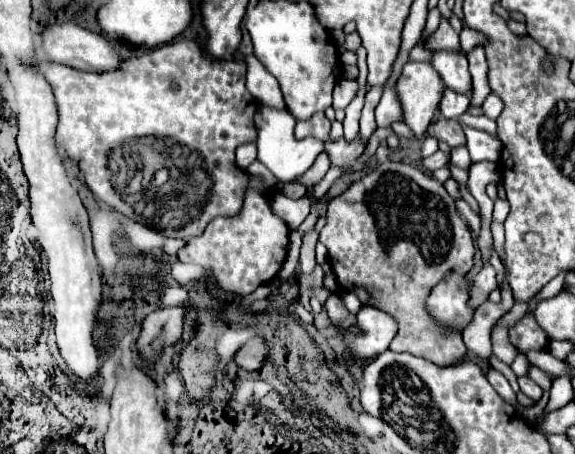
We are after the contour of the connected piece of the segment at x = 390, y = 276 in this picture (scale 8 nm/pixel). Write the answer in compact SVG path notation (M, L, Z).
M384 161L384 163L378 163L376 169L372 173L368 173L366 177L362 177L358 183L354 183L346 193L338 195L336 199L332 199L328 203L328 213L326 213L326 225L322 227L320 231L320 243L324 243L330 251L330 263L334 267L334 273L336 273L336 279L338 283L346 289L346 291L352 291L360 297L362 305L370 305L370 307L376 307L376 309L382 309L386 313L390 313L396 321L398 321L398 335L394 337L390 349L392 351L406 351L406 353L412 353L412 355L418 355L418 357L424 357L424 359L430 359L432 363L436 365L454 365L458 361L464 359L466 355L466 347L462 343L462 333L460 331L452 331L452 335L448 331L444 331L442 327L436 325L436 321L428 315L426 311L426 297L428 293L432 291L434 285L438 285L442 279L446 279L446 275L450 273L456 273L456 275L466 275L472 267L474 267L474 243L472 243L472 233L470 233L470 227L466 225L466 221L458 215L456 211L456 205L454 205L454 199L446 193L444 185L442 183L436 183L434 177L426 175L424 171L412 167L412 165L404 165L404 163L392 163L392 161Z

